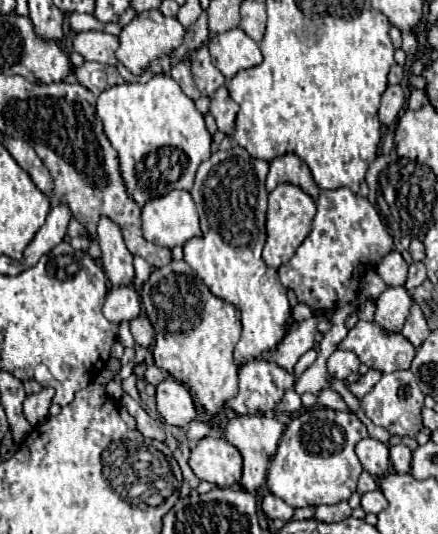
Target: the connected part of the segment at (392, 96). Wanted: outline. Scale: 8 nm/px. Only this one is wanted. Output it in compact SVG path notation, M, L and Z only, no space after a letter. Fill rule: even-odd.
M387 86L383 98L381 98L381 108L379 108L379 122L383 126L389 126L397 120L399 116L399 110L403 108L405 104L405 96L403 96L403 90L401 86Z

